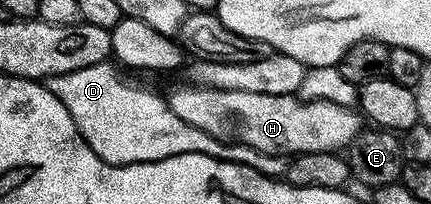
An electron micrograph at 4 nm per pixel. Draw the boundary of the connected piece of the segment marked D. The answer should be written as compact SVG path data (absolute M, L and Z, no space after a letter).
M97 60L89 68L55 74L45 82L47 90L53 92L53 96L65 104L69 116L73 116L73 124L77 124L77 132L81 132L85 144L89 144L101 160L114 166L128 166L138 162L160 162L169 156L204 154L222 162L248 166L268 176L286 175L286 157L257 152L257 148L242 146L240 142L222 142L201 132L201 128L193 128L193 124L185 124L185 120L171 110L164 95L162 98L126 82L119 75L120 67L108 62Z

